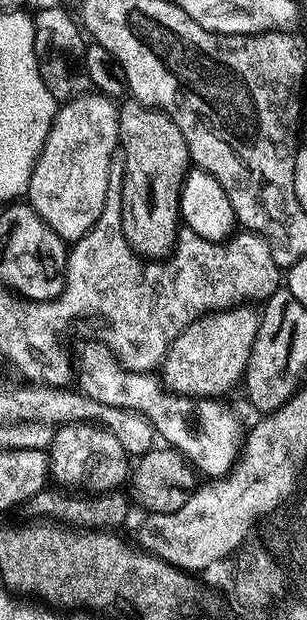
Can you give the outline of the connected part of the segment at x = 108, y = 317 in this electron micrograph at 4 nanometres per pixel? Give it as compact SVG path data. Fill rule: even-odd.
M118 152L111 156L111 176L107 180L107 200L103 204L103 212L99 212L99 220L95 220L92 228L79 241L72 243L65 259L65 287L60 296L57 297L57 306L45 306L45 310L41 310L41 314L45 314L45 318L49 318L49 326L53 326L53 318L61 318L61 322L65 322L65 326L69 326L69 330L77 330L75 339L92 340L94 343L104 346L108 353L113 354L117 358L123 368L134 370L135 372L153 372L160 367L161 362L165 359L165 353L169 351L169 345L195 319L201 318L204 314L214 314L216 310L229 310L233 306L264 303L265 299L273 295L275 291L282 289L283 270L282 267L275 264L275 260L271 256L271 248L265 243L265 239L252 232L234 233L228 242L208 242L195 232L185 228L180 231L177 244L173 247L171 256L166 257L164 260L146 260L142 258L141 255L133 251L129 239L126 238L123 232L123 224L121 223L121 189L124 183L125 156Z

